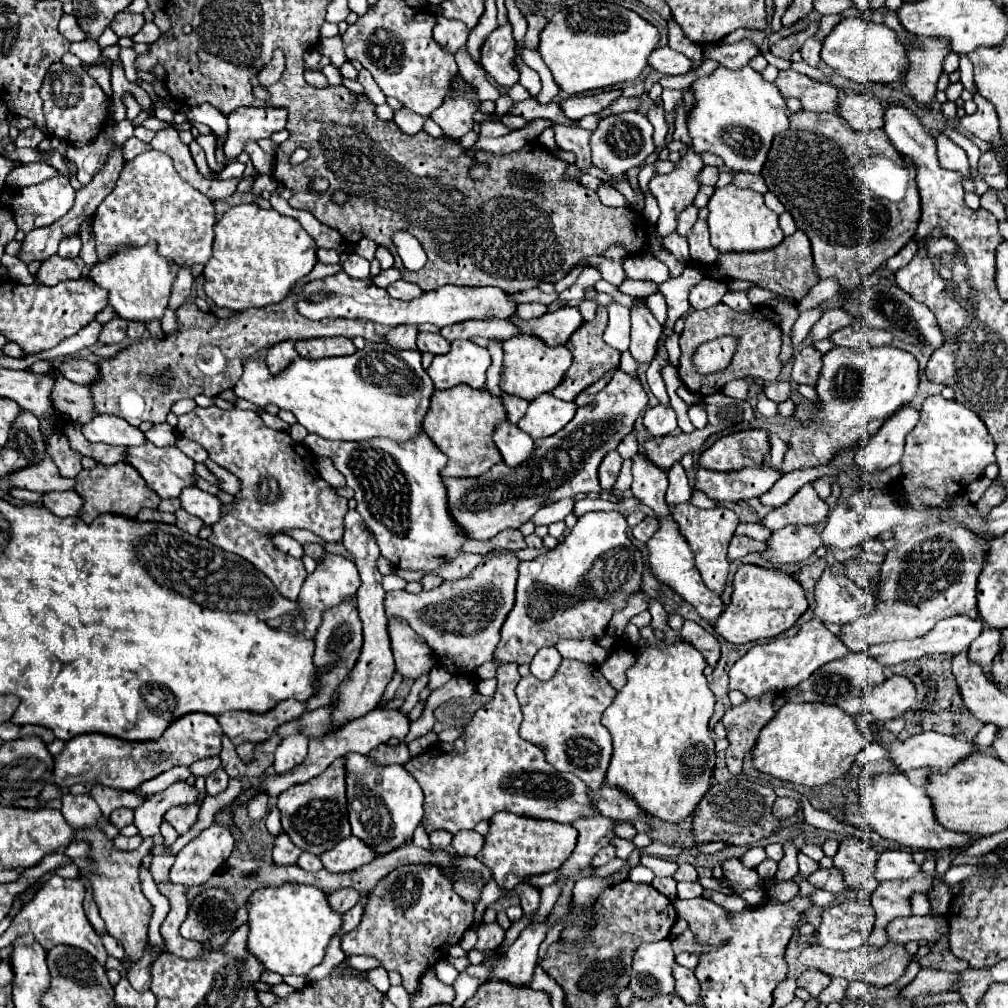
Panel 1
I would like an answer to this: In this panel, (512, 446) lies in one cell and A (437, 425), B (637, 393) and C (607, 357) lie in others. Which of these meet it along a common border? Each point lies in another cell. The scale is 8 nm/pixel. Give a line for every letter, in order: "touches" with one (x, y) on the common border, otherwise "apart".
A: touches (494, 443)
B: touches (520, 463)
C: apart

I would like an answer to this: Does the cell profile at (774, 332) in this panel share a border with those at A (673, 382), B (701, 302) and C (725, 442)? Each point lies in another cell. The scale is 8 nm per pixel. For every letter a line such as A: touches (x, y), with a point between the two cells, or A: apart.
A: touches (680, 377)
B: touches (707, 307)
C: apart

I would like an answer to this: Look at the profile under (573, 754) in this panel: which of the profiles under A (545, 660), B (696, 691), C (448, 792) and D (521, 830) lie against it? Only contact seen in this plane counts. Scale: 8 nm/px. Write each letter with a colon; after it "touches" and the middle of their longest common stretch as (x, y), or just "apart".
A: touches (548, 679)
B: touches (610, 734)
C: touches (540, 747)
D: apart

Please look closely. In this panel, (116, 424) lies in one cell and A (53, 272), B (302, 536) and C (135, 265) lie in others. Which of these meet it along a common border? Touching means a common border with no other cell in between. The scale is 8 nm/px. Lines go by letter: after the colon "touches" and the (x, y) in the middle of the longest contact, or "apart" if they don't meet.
A: apart
B: apart
C: apart

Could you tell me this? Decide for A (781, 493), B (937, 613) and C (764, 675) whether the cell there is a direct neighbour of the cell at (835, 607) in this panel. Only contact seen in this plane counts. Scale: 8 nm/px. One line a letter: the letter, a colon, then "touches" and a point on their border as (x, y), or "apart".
A: apart
B: touches (863, 614)
C: touches (819, 619)

